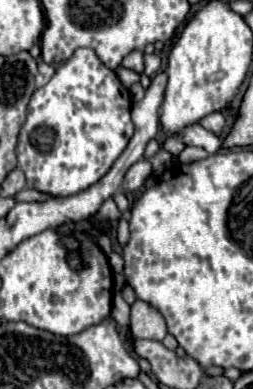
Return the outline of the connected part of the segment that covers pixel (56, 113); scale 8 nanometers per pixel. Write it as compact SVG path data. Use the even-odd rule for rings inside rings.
M79 48L71 60L57 68L55 76L41 88L37 88L29 100L27 120L19 132L17 144L17 160L27 178L27 188L35 188L39 192L51 196L73 196L97 180L101 180L111 164L119 158L133 136L131 122L131 94L119 82L113 70L109 70L91 48Z

